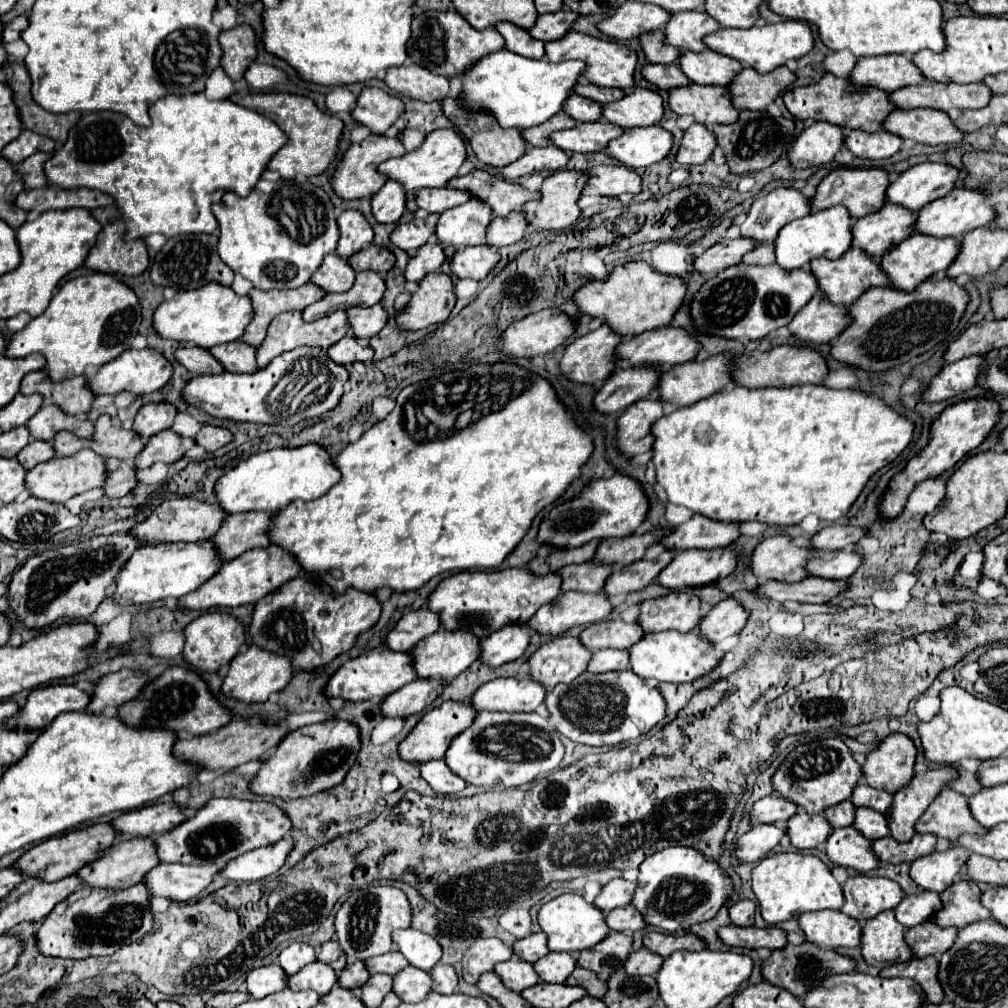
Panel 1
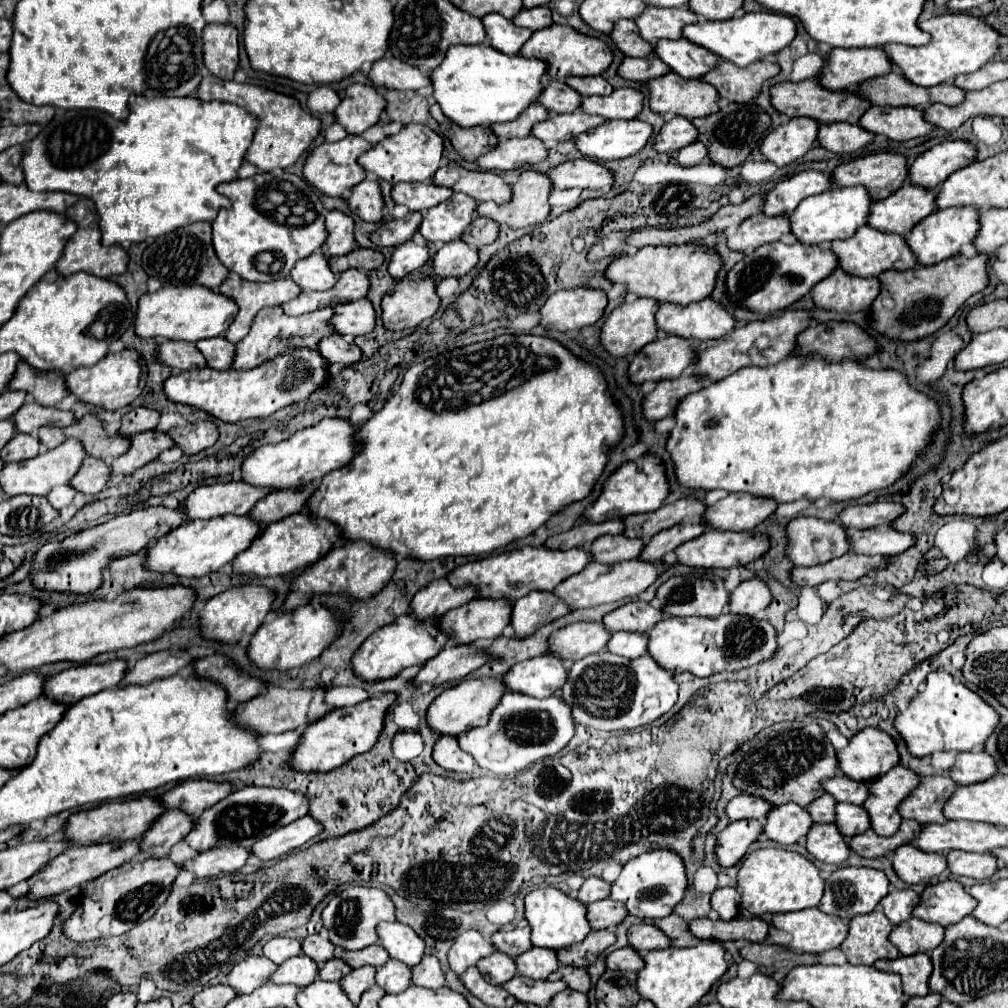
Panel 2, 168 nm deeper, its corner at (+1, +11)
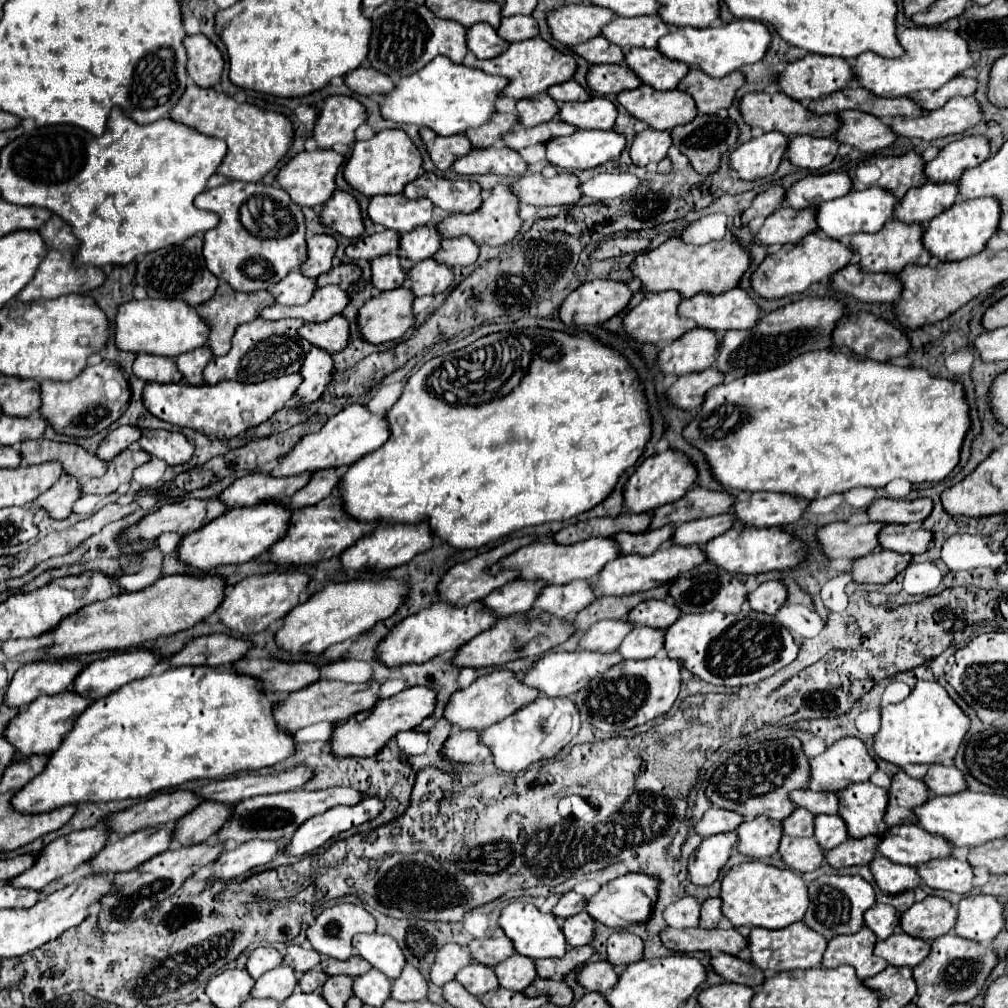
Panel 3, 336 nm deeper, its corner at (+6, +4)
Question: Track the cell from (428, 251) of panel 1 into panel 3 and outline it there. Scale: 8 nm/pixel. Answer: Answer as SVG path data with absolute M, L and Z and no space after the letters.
M383 255L371 261L371 285L379 291L387 291L387 289L395 289L399 285L403 285L405 281L405 273L401 269L399 259L395 259L395 255Z

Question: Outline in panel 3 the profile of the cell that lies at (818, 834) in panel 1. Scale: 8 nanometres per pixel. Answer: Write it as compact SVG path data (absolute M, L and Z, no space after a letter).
M763 817L743 821L735 831L737 831L735 849L751 859L763 859L777 853L779 839L783 835L779 823L771 823L769 819Z

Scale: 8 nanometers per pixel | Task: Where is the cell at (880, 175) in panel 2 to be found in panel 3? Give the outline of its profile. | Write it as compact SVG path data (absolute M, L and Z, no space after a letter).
M915 151L899 157L881 157L879 169L879 187L895 193L897 199L903 199L911 187L921 187L927 183L927 175L923 171L925 161Z

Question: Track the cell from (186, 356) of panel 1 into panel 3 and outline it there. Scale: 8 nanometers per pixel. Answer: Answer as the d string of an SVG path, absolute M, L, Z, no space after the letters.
M139 353L133 363L133 375L143 381L157 381L157 383L179 383L179 371L175 371L173 359L163 359L155 355Z

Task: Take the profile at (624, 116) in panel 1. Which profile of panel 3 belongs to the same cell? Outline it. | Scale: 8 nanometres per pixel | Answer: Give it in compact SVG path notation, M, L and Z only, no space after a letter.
M593 97L585 103L559 103L559 119L577 129L611 129L617 119L617 107L605 97Z

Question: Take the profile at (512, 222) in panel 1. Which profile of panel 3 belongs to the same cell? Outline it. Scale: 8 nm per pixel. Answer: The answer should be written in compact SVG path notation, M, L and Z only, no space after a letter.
M443 239L439 251L433 255L433 259L447 267L457 265L471 265L479 257L479 247L471 243L469 239Z

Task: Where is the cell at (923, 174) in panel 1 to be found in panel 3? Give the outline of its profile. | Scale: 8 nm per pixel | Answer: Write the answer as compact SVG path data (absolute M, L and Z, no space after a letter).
M985 135L963 137L943 147L939 155L925 165L925 173L929 181L955 183L959 181L965 169L983 163L985 159L989 159L989 155L991 155L991 147Z

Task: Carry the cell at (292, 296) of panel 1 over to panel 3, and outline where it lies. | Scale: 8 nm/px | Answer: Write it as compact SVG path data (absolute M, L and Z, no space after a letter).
M219 281L219 287L217 287L217 293L195 307L195 311L199 311L199 317L209 323L209 349L215 357L221 357L221 355L227 355L229 347L231 347L231 335L233 331L241 325L241 323L249 323L257 317L257 313L263 309L263 307L269 307L273 305L275 301L271 299L271 293L269 291L251 291L251 293L239 293L239 291L231 291L231 287L227 287L227 283Z

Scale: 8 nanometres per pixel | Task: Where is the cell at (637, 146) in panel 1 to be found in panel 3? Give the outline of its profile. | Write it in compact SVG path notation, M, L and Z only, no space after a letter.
M575 131L567 137L553 137L545 143L547 163L571 169L593 169L617 157L625 149L625 137L615 131Z

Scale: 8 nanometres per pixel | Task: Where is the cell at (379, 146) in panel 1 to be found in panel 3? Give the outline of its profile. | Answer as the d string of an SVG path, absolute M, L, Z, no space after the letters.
M301 151L297 153L293 159L289 159L277 173L275 181L279 183L279 187L283 191L289 193L291 201L301 205L301 207L319 207L323 203L327 203L327 199L331 199L331 193L335 191L335 175L339 165L343 163L343 157L335 151Z

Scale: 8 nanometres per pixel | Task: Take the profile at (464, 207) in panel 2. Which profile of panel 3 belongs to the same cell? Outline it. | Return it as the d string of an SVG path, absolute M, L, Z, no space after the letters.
M417 227L415 231L401 235L399 241L399 257L405 257L413 263L423 261L423 259L431 259L435 255L435 251L439 249L439 233L435 231L435 227Z

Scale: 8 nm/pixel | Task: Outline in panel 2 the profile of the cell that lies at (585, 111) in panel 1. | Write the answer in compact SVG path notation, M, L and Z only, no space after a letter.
M550 80L546 84L546 88L544 88L544 96L540 96L538 102L544 104L552 114L560 114L560 112L568 114L570 110L578 110L580 108L582 94L572 90L566 82Z

